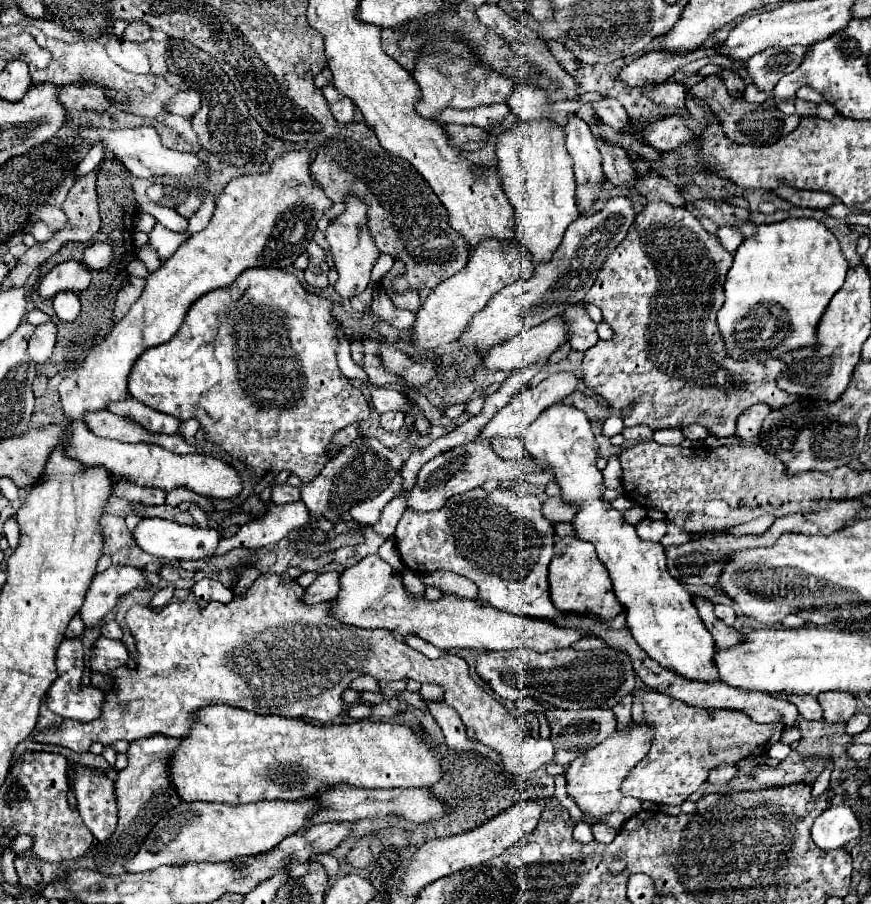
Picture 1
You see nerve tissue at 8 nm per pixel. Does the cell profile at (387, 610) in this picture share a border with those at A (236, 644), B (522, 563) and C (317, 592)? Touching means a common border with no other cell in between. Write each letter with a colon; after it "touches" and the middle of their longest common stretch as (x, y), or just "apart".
A: touches (355, 625)
B: touches (516, 614)
C: touches (339, 587)

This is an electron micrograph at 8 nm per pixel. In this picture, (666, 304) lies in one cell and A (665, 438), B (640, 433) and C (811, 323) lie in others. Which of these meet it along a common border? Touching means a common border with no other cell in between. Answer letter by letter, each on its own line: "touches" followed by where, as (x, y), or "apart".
A: touches (667, 429)
B: touches (640, 425)
C: touches (720, 333)

